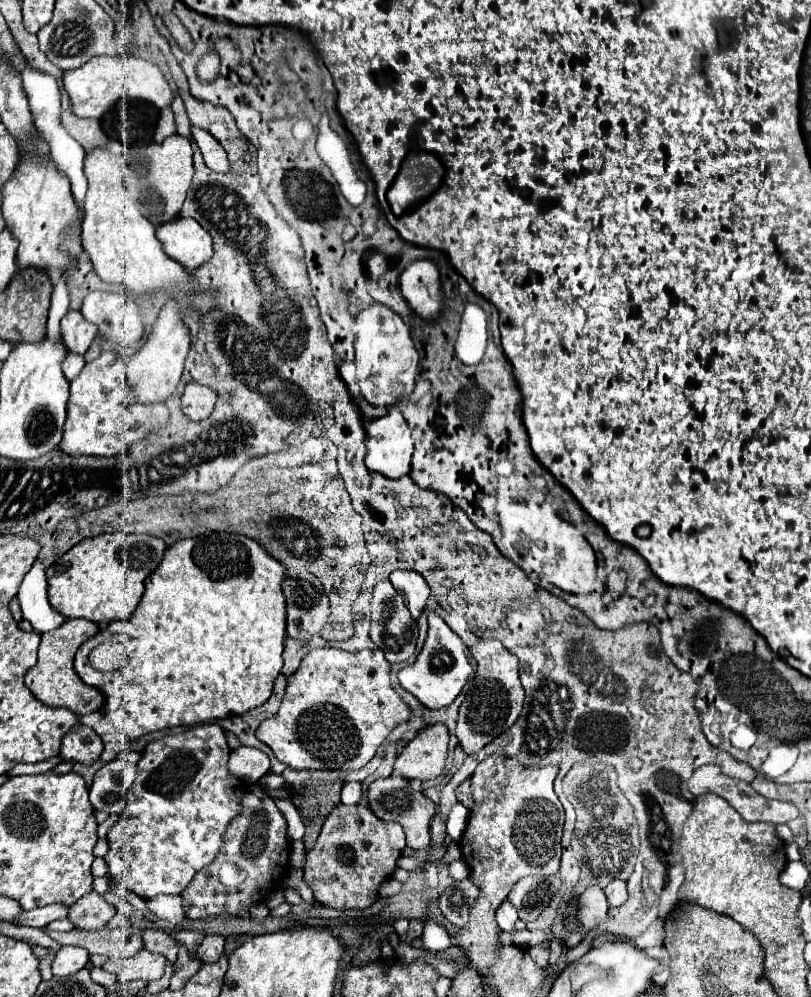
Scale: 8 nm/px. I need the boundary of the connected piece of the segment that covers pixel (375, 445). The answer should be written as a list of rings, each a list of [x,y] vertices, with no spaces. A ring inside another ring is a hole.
[[[388,411],[384,417],[366,421],[366,457],[370,471],[378,471],[388,479],[408,475],[414,445],[408,443],[406,421],[400,411]]]

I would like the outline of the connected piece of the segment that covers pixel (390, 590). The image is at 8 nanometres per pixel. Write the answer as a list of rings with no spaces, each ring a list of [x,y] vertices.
[[[380,581],[374,587],[374,597],[372,597],[372,629],[370,629],[372,641],[384,651],[386,659],[390,663],[400,663],[406,661],[414,655],[416,651],[416,641],[418,641],[418,625],[412,619],[408,607],[404,605],[404,599],[400,593],[392,587],[390,581]]]

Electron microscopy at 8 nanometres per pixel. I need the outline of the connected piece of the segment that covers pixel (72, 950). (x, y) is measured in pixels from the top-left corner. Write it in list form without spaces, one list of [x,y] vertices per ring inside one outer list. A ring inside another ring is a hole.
[[[64,945],[56,955],[54,955],[54,961],[52,961],[52,973],[56,977],[66,977],[66,975],[72,975],[76,971],[80,971],[82,967],[88,965],[88,959],[90,955],[80,949],[80,947],[72,947],[72,945]]]

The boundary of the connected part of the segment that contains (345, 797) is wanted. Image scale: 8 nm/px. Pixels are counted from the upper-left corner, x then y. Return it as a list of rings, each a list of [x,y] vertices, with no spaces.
[[[344,783],[342,787],[342,803],[344,805],[356,805],[362,797],[362,785],[360,783]]]

